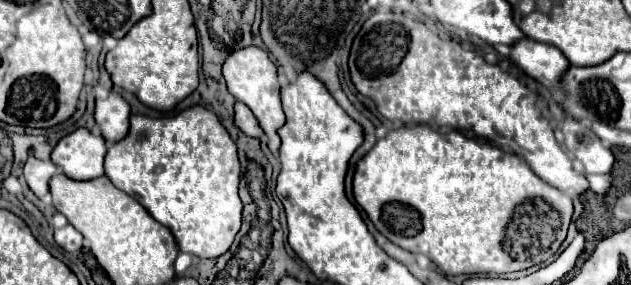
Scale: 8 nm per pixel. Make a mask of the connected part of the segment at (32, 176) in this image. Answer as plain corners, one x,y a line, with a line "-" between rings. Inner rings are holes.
29,158
23,168
25,180
29,188
41,198
49,192
49,180
57,174
57,166
53,162
43,162
37,158

